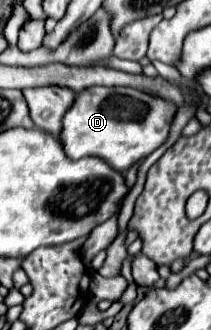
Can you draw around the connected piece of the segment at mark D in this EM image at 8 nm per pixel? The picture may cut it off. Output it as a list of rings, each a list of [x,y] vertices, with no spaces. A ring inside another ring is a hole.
[[[90,86],[76,94],[58,134],[64,154],[70,160],[84,156],[102,158],[118,172],[126,172],[134,162],[152,154],[168,138],[176,106],[162,98],[152,98],[128,86]]]

